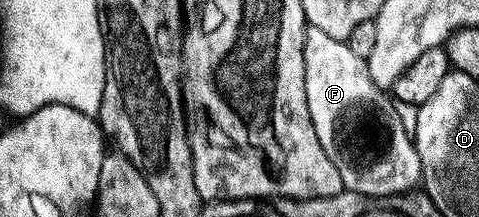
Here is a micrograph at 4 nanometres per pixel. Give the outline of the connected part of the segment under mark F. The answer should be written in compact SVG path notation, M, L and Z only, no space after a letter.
M314 26L314 34L306 34L306 39L304 40L304 92L308 96L308 112L312 116L312 128L316 128L316 137L320 140L320 148L324 148L324 152L328 152L328 160L332 160L332 164L336 164L336 172L340 172L340 180L343 187L347 190L366 194L371 200L386 197L389 199L391 196L398 196L403 192L413 191L422 181L420 156L414 147L414 140L407 123L405 126L402 123L401 116L398 115L399 107L388 96L388 99L386 99L385 94L387 93L381 87L375 85L372 78L368 76L366 60L360 56L356 56L356 52L352 52L349 41L328 36L328 32L318 34L319 31L320 28Z

